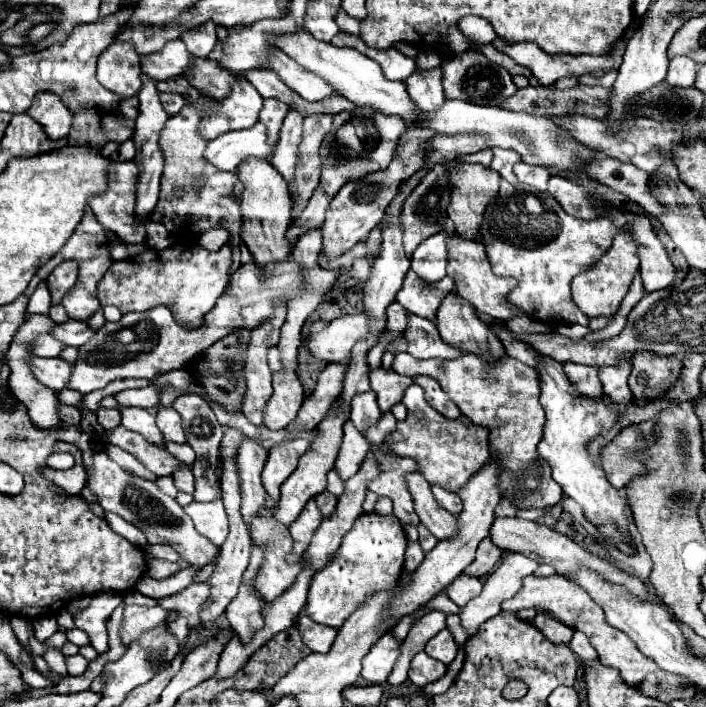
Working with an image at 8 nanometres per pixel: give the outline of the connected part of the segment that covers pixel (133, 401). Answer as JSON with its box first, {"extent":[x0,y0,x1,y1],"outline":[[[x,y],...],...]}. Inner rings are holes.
{"extent":[116,385,160,407],"outline":[[[148,385],[144,389],[134,389],[134,391],[120,391],[116,395],[116,401],[122,405],[122,407],[130,407],[130,405],[136,405],[136,407],[158,407],[160,403],[160,395],[158,395],[158,389],[154,389],[154,385]]]}

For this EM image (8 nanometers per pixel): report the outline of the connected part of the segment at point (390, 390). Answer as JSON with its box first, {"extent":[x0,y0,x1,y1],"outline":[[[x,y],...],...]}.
{"extent":[370,367,414,413],"outline":[[[382,367],[370,373],[370,389],[378,397],[378,407],[382,413],[388,413],[392,405],[400,403],[406,387],[410,387],[414,381],[410,377],[402,377],[394,371],[384,371]]]}

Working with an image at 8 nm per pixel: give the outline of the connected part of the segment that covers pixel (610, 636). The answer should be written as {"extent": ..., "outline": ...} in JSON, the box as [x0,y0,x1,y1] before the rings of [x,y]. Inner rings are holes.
{"extent":[502,575,644,687],"outline":[[[530,575],[526,577],[524,581],[524,587],[520,593],[516,593],[512,599],[504,601],[502,603],[502,611],[520,611],[520,609],[540,609],[542,613],[548,613],[552,615],[554,619],[562,621],[564,625],[572,627],[572,629],[578,629],[582,631],[584,635],[588,635],[592,647],[596,649],[598,653],[598,659],[602,661],[602,665],[608,665],[608,667],[616,667],[626,685],[634,687],[634,679],[636,679],[636,673],[638,673],[638,663],[644,661],[644,655],[636,649],[634,641],[630,641],[630,637],[614,627],[610,627],[604,619],[604,611],[592,601],[592,597],[574,581],[566,579],[566,577],[558,577],[558,575],[550,575],[550,577],[536,577],[536,575]]]}

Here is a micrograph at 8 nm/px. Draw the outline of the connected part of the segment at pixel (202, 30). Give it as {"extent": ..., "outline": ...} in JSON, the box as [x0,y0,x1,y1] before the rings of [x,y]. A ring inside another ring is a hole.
{"extent":[180,21,218,57],"outline":[[[208,21],[208,23],[200,25],[198,29],[182,33],[180,39],[186,43],[186,47],[190,49],[190,53],[194,57],[208,57],[208,53],[214,49],[214,45],[218,41],[216,25],[214,25],[214,21]]]}

